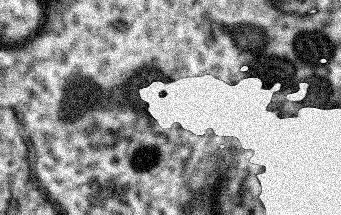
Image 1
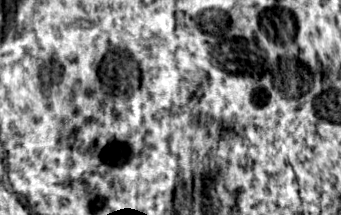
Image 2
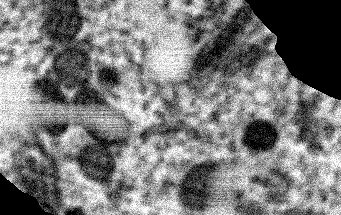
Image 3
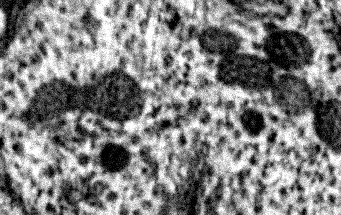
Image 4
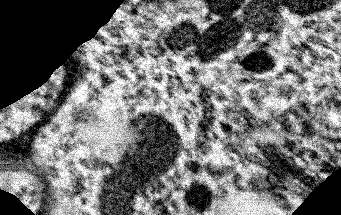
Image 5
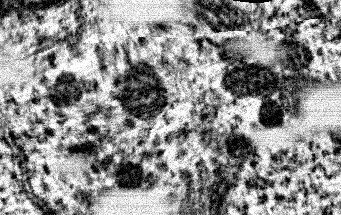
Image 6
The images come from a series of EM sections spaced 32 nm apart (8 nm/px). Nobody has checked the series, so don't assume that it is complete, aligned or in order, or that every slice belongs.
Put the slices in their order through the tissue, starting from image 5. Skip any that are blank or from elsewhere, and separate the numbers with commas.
5, 4, 1, 3, 2, 6

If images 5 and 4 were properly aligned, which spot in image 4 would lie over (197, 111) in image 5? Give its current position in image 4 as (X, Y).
(175, 111)

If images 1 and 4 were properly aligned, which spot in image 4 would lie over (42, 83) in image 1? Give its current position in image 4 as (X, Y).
(19, 84)

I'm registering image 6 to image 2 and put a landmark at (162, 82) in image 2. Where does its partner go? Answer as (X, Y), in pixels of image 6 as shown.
(181, 108)

